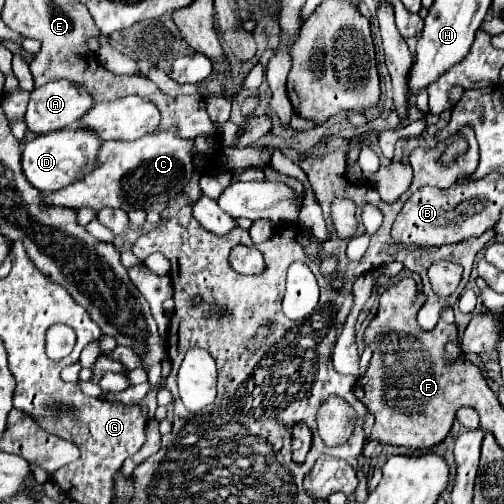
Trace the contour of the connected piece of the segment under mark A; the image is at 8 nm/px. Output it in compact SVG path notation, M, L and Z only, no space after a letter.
M55 80L55 82L43 84L31 92L25 122L33 134L47 134L51 130L61 130L67 126L77 128L77 124L91 110L91 106L93 106L93 96L87 92L87 88L83 84L75 84L71 80Z

